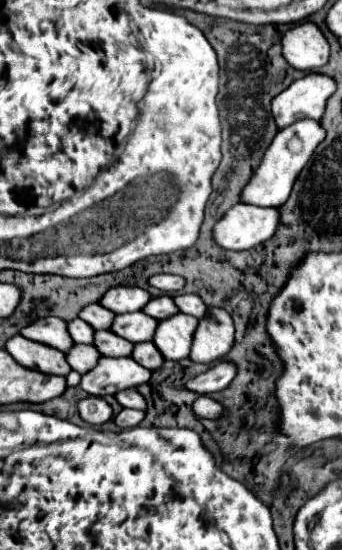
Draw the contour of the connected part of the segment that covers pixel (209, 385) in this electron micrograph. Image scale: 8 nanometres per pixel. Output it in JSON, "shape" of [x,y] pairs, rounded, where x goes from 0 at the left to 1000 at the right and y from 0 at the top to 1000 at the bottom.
{"shape":[[[632,660],[602,678],[550,689],[538,704],[550,704],[556,711],[573,711],[579,718],[608,718],[608,715],[632,715],[667,704],[684,682],[690,682],[690,667],[678,660]]]}

